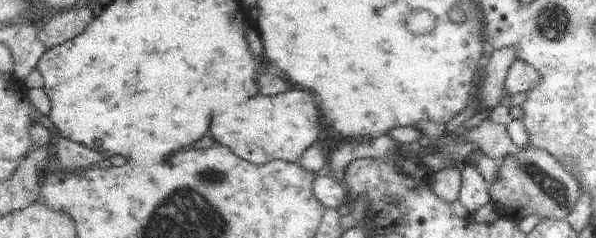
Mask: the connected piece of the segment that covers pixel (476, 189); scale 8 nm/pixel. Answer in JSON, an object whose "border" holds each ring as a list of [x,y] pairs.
{"border":[[[465,163],[460,165],[460,168],[461,188],[458,200],[466,207],[468,215],[470,215],[490,203],[492,198],[489,196],[488,182],[475,165]]]}

